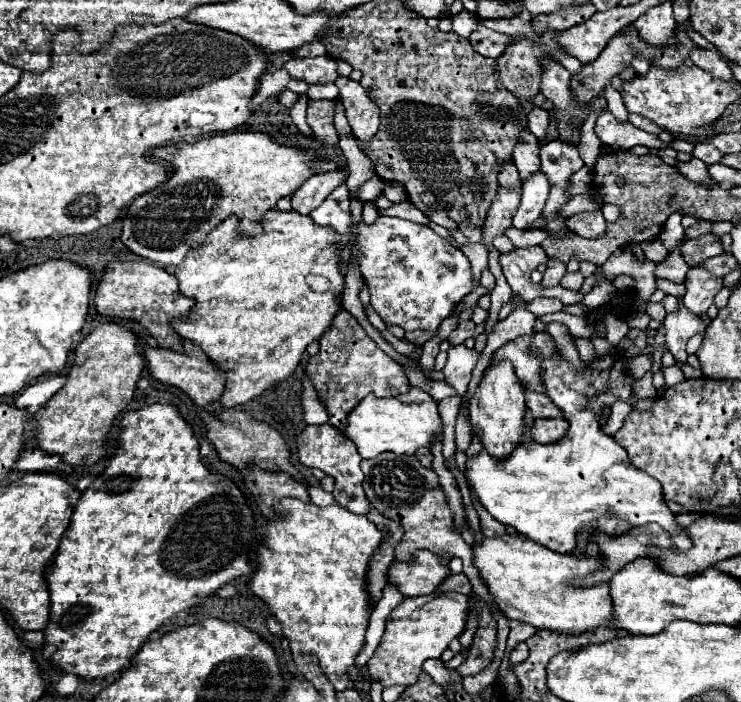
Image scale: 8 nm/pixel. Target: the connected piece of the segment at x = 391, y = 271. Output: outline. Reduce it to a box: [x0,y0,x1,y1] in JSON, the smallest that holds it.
[358,216,472,332]

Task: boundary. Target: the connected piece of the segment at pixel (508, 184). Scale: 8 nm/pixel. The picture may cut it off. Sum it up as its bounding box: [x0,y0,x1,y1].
[498,162,522,188]

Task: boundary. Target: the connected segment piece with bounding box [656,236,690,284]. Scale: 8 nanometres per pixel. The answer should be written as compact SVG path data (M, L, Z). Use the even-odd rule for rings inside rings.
M686 236L676 244L676 248L670 252L670 256L656 266L656 278L668 280L668 282L674 282L674 284L684 282L684 276L690 268L688 264L684 264L684 256L680 256L680 252L678 252L682 248L684 240L686 240Z

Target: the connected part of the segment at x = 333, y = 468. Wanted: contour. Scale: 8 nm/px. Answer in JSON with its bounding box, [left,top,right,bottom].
[298,424,370,514]

